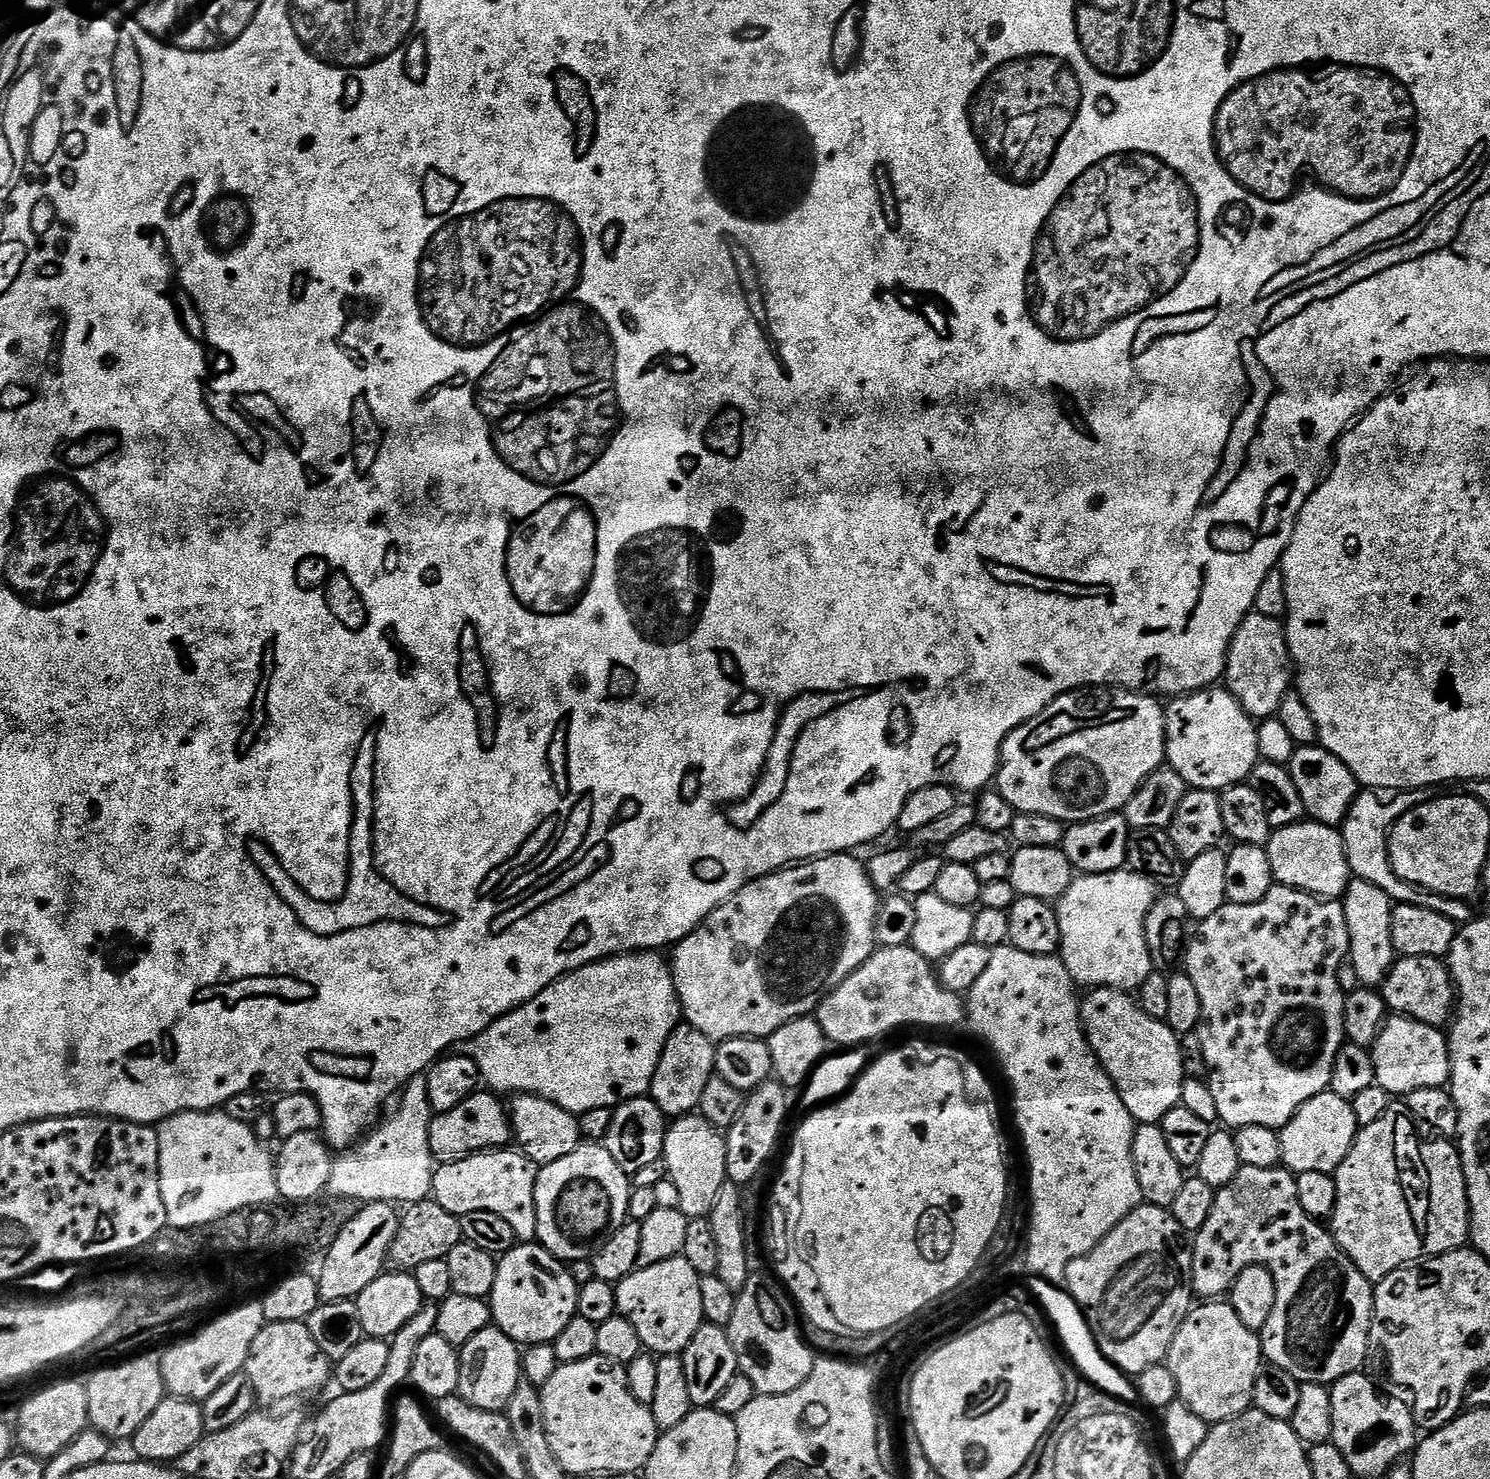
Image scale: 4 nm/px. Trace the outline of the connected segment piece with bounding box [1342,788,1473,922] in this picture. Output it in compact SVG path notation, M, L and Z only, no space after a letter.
M1405 788L1393 791L1391 794L1381 794L1376 790L1360 790L1356 793L1356 801L1348 812L1342 825L1344 849L1348 864L1352 868L1353 877L1357 880L1365 880L1374 886L1378 886L1393 901L1413 904L1414 906L1426 906L1430 910L1438 910L1438 914L1446 914L1454 921L1464 922L1473 915L1471 903L1463 899L1452 899L1440 893L1431 892L1426 888L1403 881L1395 876L1391 868L1391 858L1388 857L1389 829L1400 816L1426 800L1425 789Z

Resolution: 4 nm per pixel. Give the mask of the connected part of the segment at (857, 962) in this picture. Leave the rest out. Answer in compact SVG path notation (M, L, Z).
M833 854L830 856L822 856L819 858L813 858L807 862L797 862L789 867L781 868L779 872L770 872L767 876L759 876L757 880L752 880L745 888L738 890L725 904L720 904L715 910L710 913L704 921L694 929L686 938L682 938L671 949L672 956L670 955L670 967L672 969L672 981L676 987L676 998L680 1001L680 1011L683 1019L690 1025L694 1026L698 1030L702 1030L702 1034L706 1034L706 1038L710 1038L714 1042L722 1040L729 1040L735 1036L758 1036L761 1038L767 1038L774 1030L778 1030L778 1026L785 1024L787 1020L794 1020L797 1016L807 1016L815 1013L816 1008L819 1006L821 1000L824 999L828 993L833 992L837 986L845 980L850 974L854 974L854 970L858 970L858 966L862 966L862 962L869 960L876 951L878 945L876 943L876 915L880 909L880 901L882 899L881 893L878 891L875 884L872 883L872 877L868 875L868 869L863 863L860 864L855 860L855 855L852 854Z

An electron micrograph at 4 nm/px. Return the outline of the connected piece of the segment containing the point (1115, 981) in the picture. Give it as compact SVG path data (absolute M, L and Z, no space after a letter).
M1121 870L1077 875L1054 907L1060 927L1061 960L1077 985L1093 988L1139 990L1152 971L1146 942L1146 914L1158 895L1157 881L1140 872Z

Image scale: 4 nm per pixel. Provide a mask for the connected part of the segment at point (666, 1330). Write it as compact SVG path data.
M683 1255L658 1262L654 1266L637 1267L636 1271L615 1285L615 1289L617 1313L628 1319L630 1326L638 1330L641 1345L657 1357L680 1356L686 1346L690 1346L690 1338L694 1338L694 1334L698 1334L700 1327L706 1323L702 1310L700 1275L694 1270L694 1266L690 1266L690 1262L684 1260Z

